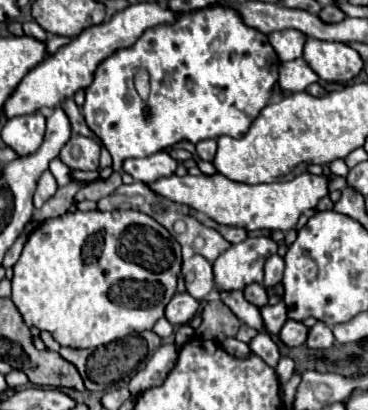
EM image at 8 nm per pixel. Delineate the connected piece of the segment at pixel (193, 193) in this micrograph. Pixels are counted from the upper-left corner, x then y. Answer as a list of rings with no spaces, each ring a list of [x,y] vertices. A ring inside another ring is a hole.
[[[221,173],[199,175],[199,177],[191,177],[191,175],[177,177],[177,175],[173,175],[173,177],[165,177],[161,181],[149,183],[149,187],[155,193],[165,195],[171,201],[185,203],[191,209],[205,213],[207,217],[211,217],[219,225],[241,227],[241,229],[247,229],[247,231],[279,229],[283,233],[295,227],[301,213],[305,213],[307,209],[313,209],[319,199],[329,195],[327,177],[311,175],[311,173],[301,173],[301,177],[295,177],[295,179],[283,181],[283,183],[259,183],[259,185],[235,183],[235,181],[229,181]]]

